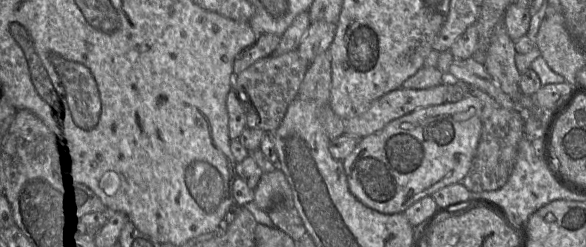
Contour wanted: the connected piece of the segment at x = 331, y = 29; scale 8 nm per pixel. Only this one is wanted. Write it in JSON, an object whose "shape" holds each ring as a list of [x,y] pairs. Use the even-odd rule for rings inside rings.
{"shape":[[[312,22],[297,49],[299,56],[310,64],[314,58],[328,52],[336,31],[336,24]]]}

